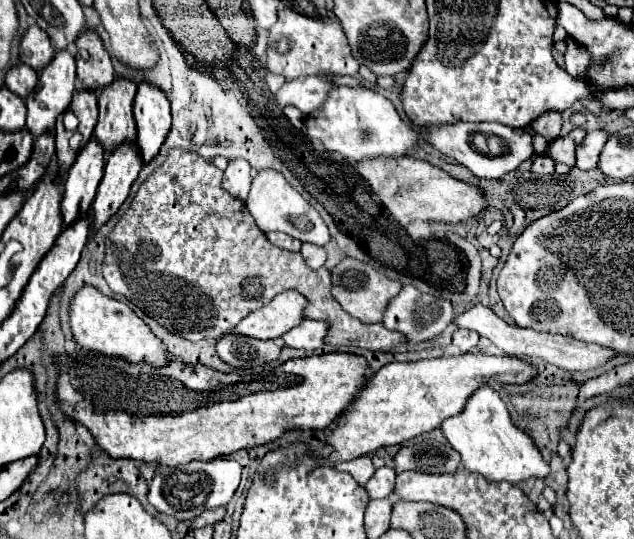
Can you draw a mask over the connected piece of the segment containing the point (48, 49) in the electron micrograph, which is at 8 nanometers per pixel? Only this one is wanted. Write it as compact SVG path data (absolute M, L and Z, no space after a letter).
M31 26L27 30L19 50L21 50L21 62L33 68L35 72L41 72L55 56L55 48L51 46L49 36L39 26Z

